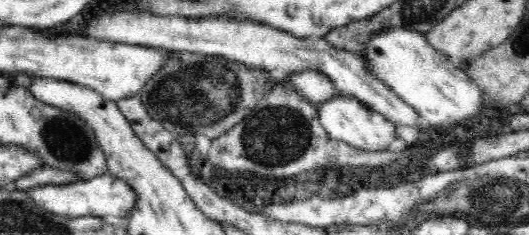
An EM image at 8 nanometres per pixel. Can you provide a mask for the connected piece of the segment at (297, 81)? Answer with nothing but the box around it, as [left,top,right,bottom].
[282,69,339,109]

